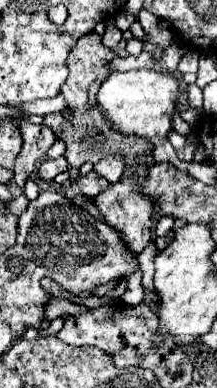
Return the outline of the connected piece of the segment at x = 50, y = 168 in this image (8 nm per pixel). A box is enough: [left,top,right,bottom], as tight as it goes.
[37,157,69,181]

